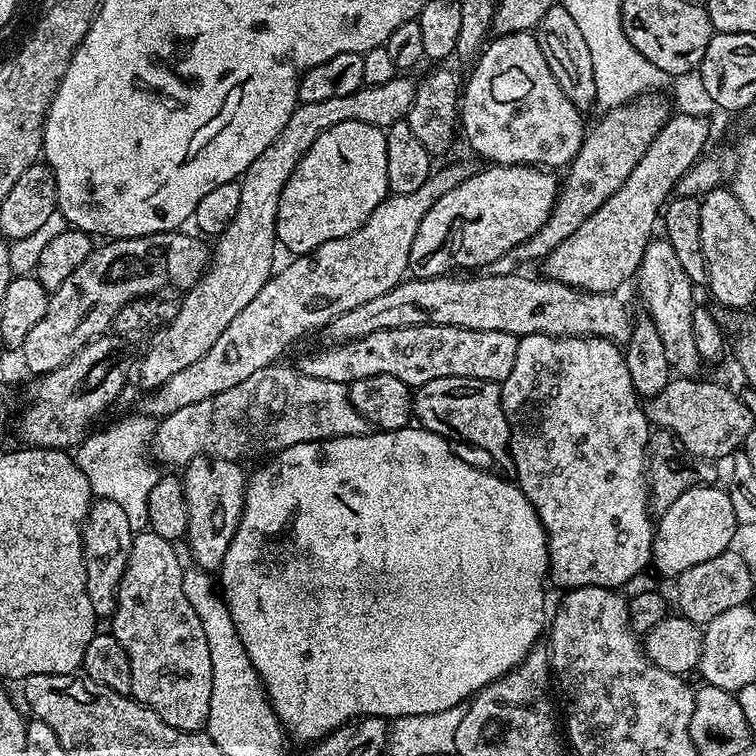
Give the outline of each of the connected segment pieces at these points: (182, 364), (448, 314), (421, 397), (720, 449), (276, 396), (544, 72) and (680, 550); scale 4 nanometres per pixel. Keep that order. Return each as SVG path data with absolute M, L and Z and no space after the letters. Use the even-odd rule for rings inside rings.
M397 74L390 82L382 82L382 86L365 86L358 89L354 94L345 94L343 98L329 98L323 102L306 102L305 104L297 103L296 109L290 114L290 122L282 126L282 134L250 162L250 166L245 170L244 175L240 177L238 183L242 190L242 198L238 202L238 214L234 214L234 222L226 226L224 233L215 241L214 247L210 252L210 263L205 268L204 273L200 275L196 285L187 289L183 293L184 301L178 304L175 309L172 321L165 324L163 328L155 333L152 345L148 348L148 353L144 356L144 361L140 364L140 384L144 390L159 388L178 370L186 370L186 366L194 366L214 342L218 342L222 330L234 322L234 318L241 310L245 309L248 302L253 301L254 296L258 294L262 286L266 285L268 279L273 276L274 266L272 263L276 260L278 253L278 241L276 238L276 219L278 218L278 198L286 186L292 171L302 162L306 150L330 126L338 126L338 122L366 122L375 128L387 129L394 122L407 117L410 106L414 102L416 93L416 84L408 81L404 74Z
M516 272L510 274L468 274L465 280L455 280L455 275L425 276L423 278L405 278L384 294L368 302L334 317L328 325L318 332L320 344L345 344L351 340L362 338L366 334L374 334L378 330L405 328L419 324L441 324L442 326L458 326L470 330L502 330L516 337L530 334L547 334L547 336L601 336L617 342L627 341L632 333L633 317L628 317L628 308L619 300L619 295L611 292L582 292L579 288L571 288L558 282L541 278L531 280L528 276L520 276Z
M434 378L434 382L419 385L414 392L414 416L419 427L436 432L449 442L461 440L464 444L473 444L484 452L489 452L496 460L507 461L510 430L506 422L506 414L502 410L500 384L494 380L479 380L478 378Z
M673 378L656 396L647 397L648 423L674 434L692 456L713 462L727 461L732 453L743 449L746 434L754 426L754 417L746 402L726 385L700 379Z
M272 363L268 368L255 371L243 382L238 382L238 386L230 386L230 390L222 390L222 394L214 394L214 398L206 398L193 408L182 406L182 410L174 410L174 414L163 417L156 425L151 451L160 452L162 463L177 466L189 464L199 455L245 462L255 456L267 457L302 442L368 435L369 422L358 414L354 402L350 402L345 385L326 382L326 378L310 378L310 374L302 374L299 367L283 368L282 364Z
M515 32L514 34L506 34L505 36L496 36L489 39L484 51L476 57L471 68L472 73L469 74L468 80L466 76L462 84L459 127L462 129L463 139L464 136L468 139L469 146L478 155L486 159L484 161L492 164L530 164L545 170L557 170L556 168L560 167L560 169L563 169L571 164L584 141L586 131L585 117L574 106L574 102L570 102L570 98L566 98L566 94L562 94L562 86L558 86L558 81L554 79L554 74L550 74L550 66L546 66L546 58L542 54L542 50L538 46L538 42L532 32Z
M697 484L695 488L686 490L686 494L680 495L674 501L674 506L670 506L670 510L659 513L652 538L651 567L661 577L680 576L690 570L690 566L698 566L698 562L707 562L710 558L718 558L718 554L729 551L733 547L732 539L735 538L736 531L738 525L734 505L731 504L727 491L720 486Z

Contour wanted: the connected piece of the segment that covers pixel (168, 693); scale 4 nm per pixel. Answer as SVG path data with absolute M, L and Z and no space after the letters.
M150 530L135 533L130 546L130 558L116 587L116 609L110 617L110 634L126 650L130 658L132 675L131 697L146 705L166 726L174 726L180 732L198 732L207 725L210 714L210 690L212 689L212 667L210 646L206 646L206 630L190 606L184 589L185 565L180 565L177 545Z

